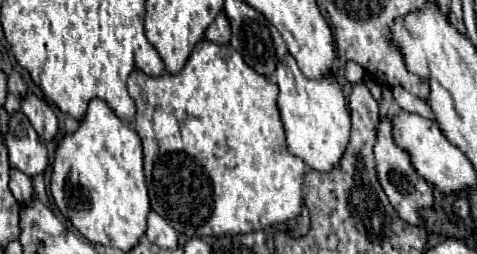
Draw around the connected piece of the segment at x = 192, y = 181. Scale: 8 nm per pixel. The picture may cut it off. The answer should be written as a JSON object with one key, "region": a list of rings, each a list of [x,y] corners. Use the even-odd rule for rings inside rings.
{"region":[[[200,40],[178,74],[158,78],[134,70],[128,76],[128,94],[136,102],[136,132],[144,144],[144,174],[152,210],[178,234],[206,238],[222,234],[248,234],[266,226],[296,220],[302,208],[302,178],[306,164],[292,156],[276,106],[278,88],[254,72],[242,56],[224,44]]]}

